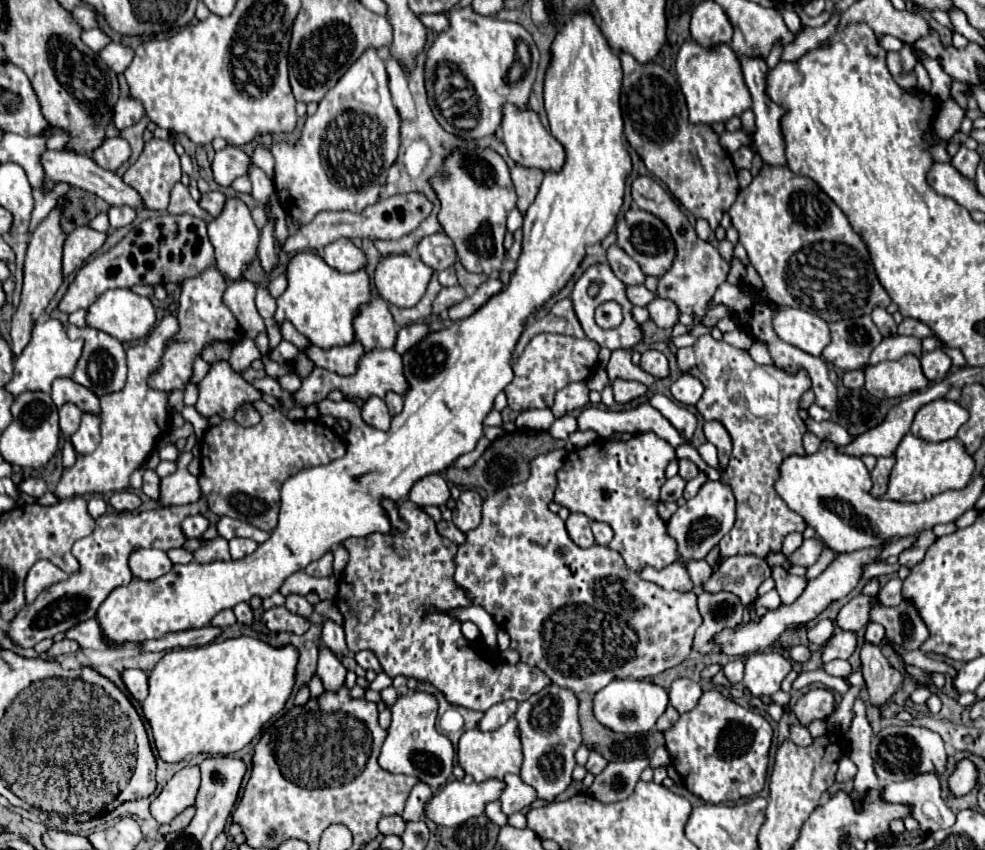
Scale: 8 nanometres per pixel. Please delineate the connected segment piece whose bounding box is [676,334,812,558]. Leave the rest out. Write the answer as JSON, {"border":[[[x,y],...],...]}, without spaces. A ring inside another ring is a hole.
{"border":[[[710,334],[700,336],[694,346],[680,348],[676,354],[678,366],[682,372],[688,372],[696,376],[704,384],[704,394],[696,404],[696,410],[702,414],[704,420],[720,420],[724,428],[728,430],[732,438],[732,456],[730,456],[730,466],[722,474],[722,482],[730,484],[736,496],[736,524],[732,530],[720,540],[720,556],[730,556],[730,554],[754,554],[760,558],[766,558],[768,552],[778,552],[782,550],[782,542],[786,534],[790,532],[804,532],[806,522],[800,514],[792,512],[786,502],[776,494],[774,482],[778,478],[778,466],[780,462],[790,456],[790,454],[804,454],[802,448],[802,436],[806,432],[804,420],[798,416],[798,400],[800,396],[810,388],[810,378],[806,370],[798,372],[786,372],[784,368],[778,368],[774,364],[756,364],[746,350],[738,350],[724,340],[714,340]],[[758,404],[762,406],[764,414],[750,412],[752,406]]]}

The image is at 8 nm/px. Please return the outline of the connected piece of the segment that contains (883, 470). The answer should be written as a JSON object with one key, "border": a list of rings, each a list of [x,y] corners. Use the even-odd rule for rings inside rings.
{"border":[[[894,456],[878,458],[874,470],[870,472],[870,474],[872,474],[872,482],[874,482],[874,486],[872,486],[872,490],[870,490],[872,496],[882,496],[882,494],[886,492],[886,488],[888,488],[888,478],[890,478],[890,470],[892,470],[894,462],[896,462]]]}

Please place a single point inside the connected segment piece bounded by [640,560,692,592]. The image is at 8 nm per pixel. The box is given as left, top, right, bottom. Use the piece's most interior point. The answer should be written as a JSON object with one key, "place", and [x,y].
{"place":[674,577]}

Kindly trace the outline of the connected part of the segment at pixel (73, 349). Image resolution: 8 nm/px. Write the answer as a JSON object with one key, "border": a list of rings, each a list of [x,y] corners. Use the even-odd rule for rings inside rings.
{"border":[[[44,320],[36,322],[32,328],[32,336],[28,346],[22,350],[22,354],[16,358],[14,356],[14,370],[12,378],[6,382],[6,390],[14,396],[22,392],[50,392],[50,386],[56,378],[70,378],[74,372],[74,366],[82,354],[82,344],[84,340],[70,340],[66,336],[66,328],[58,320]]]}

